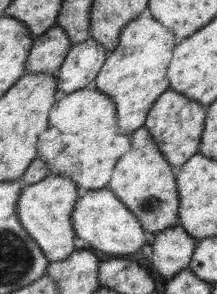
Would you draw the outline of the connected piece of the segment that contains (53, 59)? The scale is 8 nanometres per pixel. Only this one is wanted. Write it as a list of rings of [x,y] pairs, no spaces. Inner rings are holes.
[[[54,25],[46,33],[34,39],[26,62],[25,73],[55,73],[71,49],[71,42],[60,26]]]

